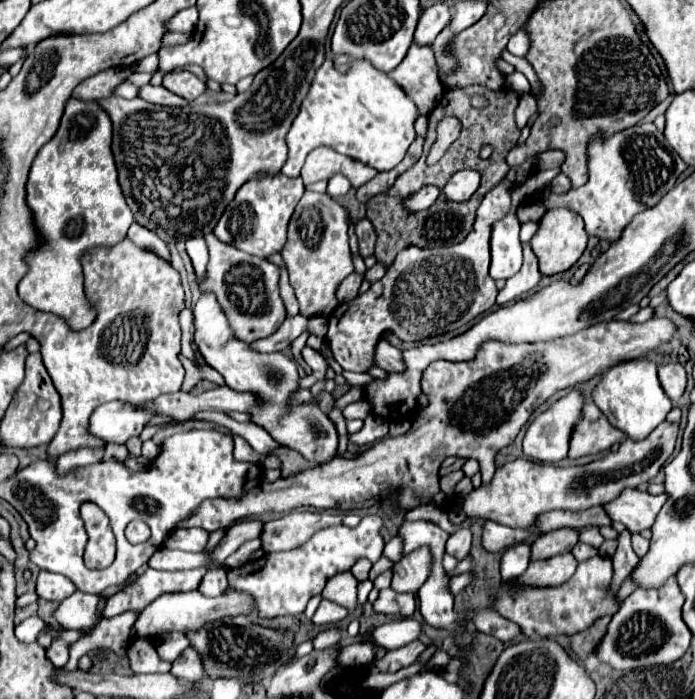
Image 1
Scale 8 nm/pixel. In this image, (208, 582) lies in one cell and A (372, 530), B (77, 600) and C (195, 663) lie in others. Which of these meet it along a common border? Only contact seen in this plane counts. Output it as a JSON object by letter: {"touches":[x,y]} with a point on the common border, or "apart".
{"A":{"touches":[226,577]},"B":"apart","C":"apart"}

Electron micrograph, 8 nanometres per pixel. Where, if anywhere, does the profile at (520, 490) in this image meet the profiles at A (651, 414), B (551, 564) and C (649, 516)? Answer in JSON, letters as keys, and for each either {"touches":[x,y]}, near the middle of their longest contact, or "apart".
{"A":{"touches":[647,435]},"B":"apart","C":{"touches":[620,492]}}

